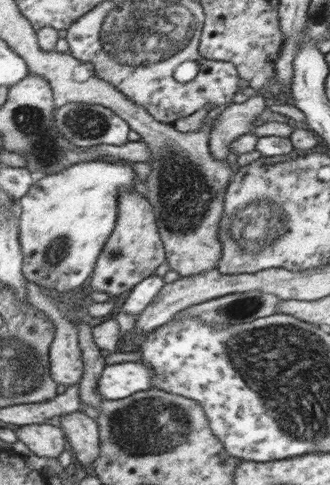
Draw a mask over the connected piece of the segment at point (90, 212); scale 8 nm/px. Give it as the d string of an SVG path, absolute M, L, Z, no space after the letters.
M90 161L33 182L32 187L19 199L22 206L20 245L25 257L22 273L26 280L60 293L82 287L90 279L102 246L106 244L115 227L118 218L118 192L135 191L133 187L136 176L135 171L126 163Z

